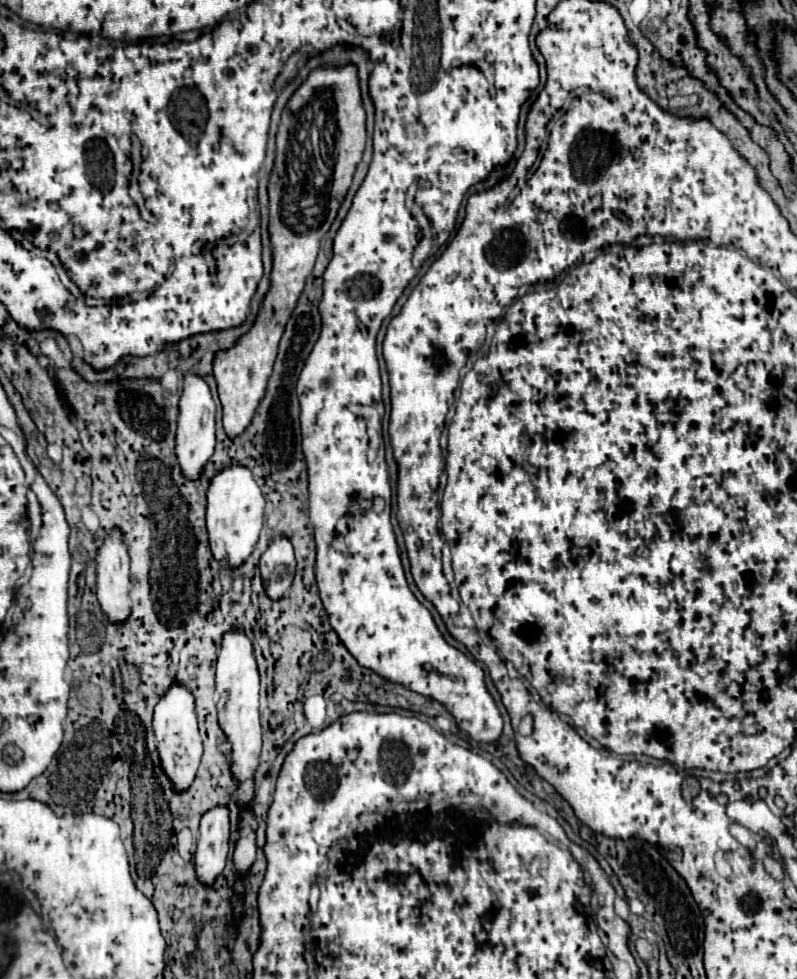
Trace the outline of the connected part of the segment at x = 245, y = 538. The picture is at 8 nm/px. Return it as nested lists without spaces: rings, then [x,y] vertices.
[[[231,466],[211,480],[205,518],[209,548],[215,560],[227,560],[231,568],[239,568],[253,554],[263,526],[263,504],[265,498],[249,468]]]

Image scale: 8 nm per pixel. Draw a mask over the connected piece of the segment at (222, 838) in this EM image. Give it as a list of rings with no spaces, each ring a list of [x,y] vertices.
[[[211,808],[201,820],[195,852],[195,872],[203,886],[211,886],[225,868],[229,854],[229,808]]]

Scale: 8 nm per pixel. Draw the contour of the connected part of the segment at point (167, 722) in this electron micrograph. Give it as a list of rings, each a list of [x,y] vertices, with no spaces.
[[[173,684],[165,692],[161,702],[155,706],[153,732],[155,732],[157,752],[159,752],[159,762],[163,766],[163,772],[167,774],[167,778],[171,778],[171,784],[175,786],[175,794],[181,794],[193,784],[203,754],[203,742],[199,736],[197,716],[195,716],[195,700],[185,686]]]

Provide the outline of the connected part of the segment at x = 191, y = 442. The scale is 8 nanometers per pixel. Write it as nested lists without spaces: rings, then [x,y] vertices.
[[[195,374],[185,376],[185,388],[179,402],[179,422],[175,436],[175,456],[185,478],[201,478],[205,464],[211,460],[215,448],[215,402],[209,386]]]

